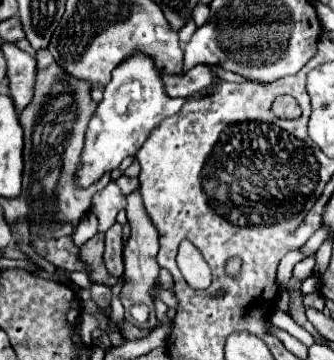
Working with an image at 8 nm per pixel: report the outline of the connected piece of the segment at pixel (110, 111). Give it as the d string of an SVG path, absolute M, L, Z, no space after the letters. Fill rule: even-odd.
M141 55L125 59L113 71L113 79L103 89L103 101L97 105L97 111L89 121L85 149L81 153L81 165L73 177L75 185L85 189L97 183L105 173L117 169L125 157L135 157L137 151L143 147L147 135L151 133L151 127L155 127L159 119L175 115L175 111L179 111L185 101L186 98L167 97L159 71L155 71L151 59Z

